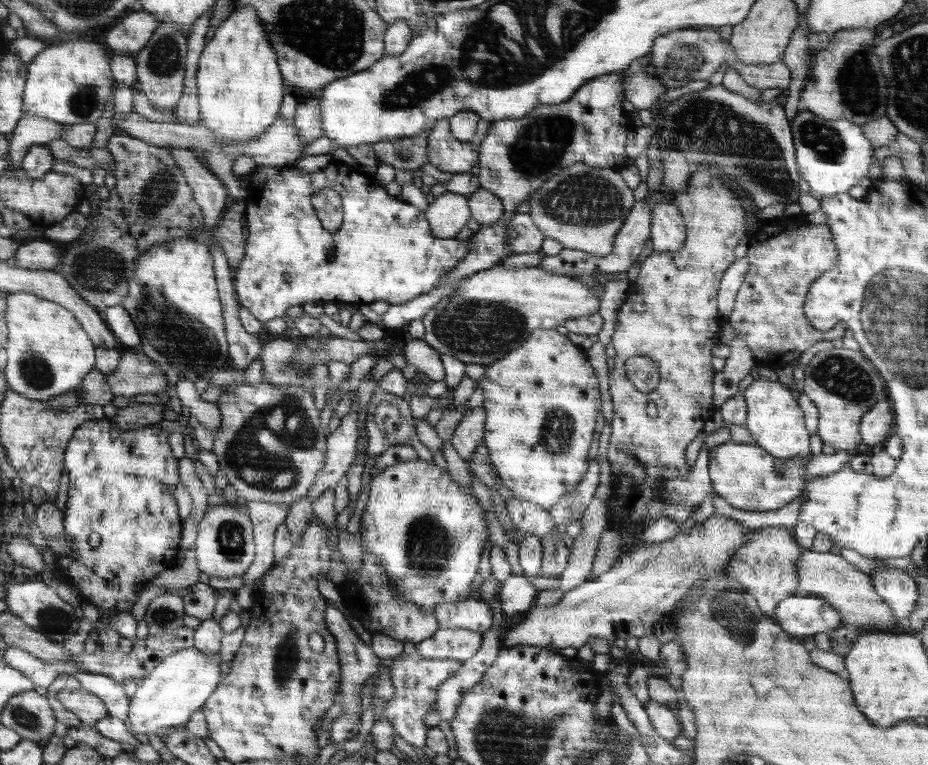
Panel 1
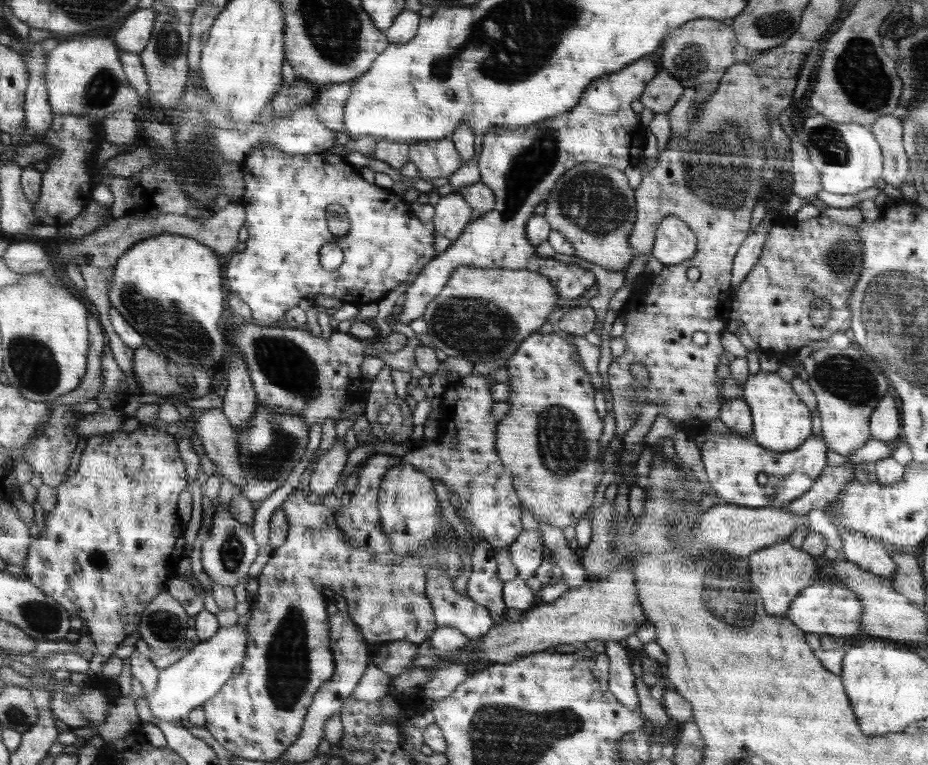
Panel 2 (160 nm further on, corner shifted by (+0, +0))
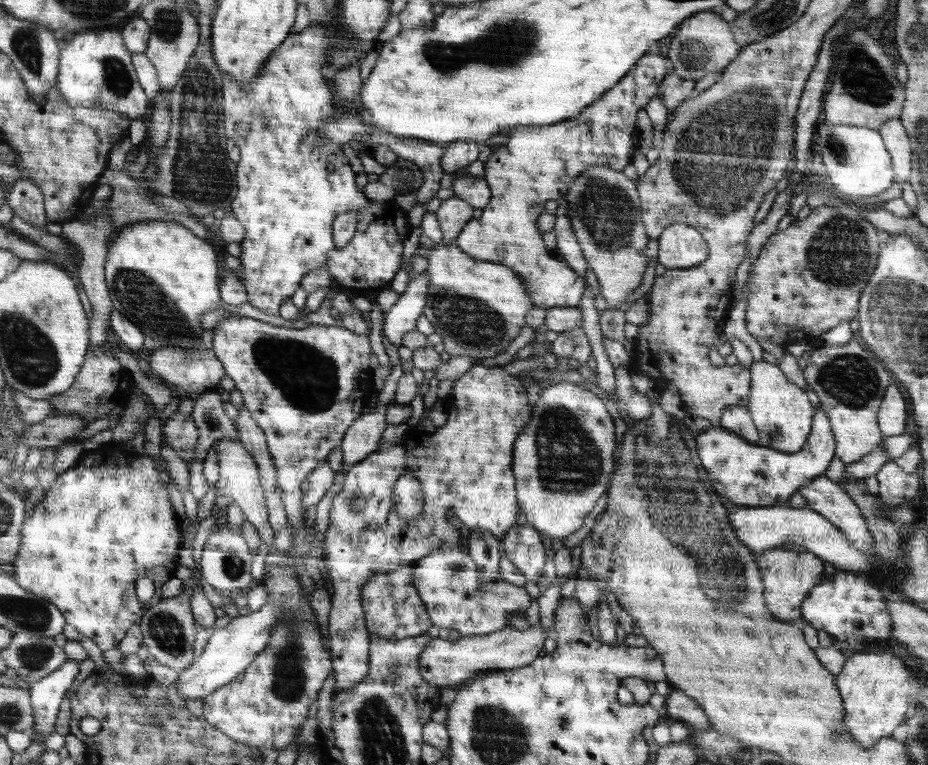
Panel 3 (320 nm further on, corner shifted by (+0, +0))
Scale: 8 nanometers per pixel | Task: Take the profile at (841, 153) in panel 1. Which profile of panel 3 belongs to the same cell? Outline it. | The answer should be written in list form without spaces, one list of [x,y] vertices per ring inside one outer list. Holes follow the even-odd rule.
[[[822,120],[814,132],[813,145],[822,156],[828,170],[830,182],[840,194],[850,196],[874,196],[888,190],[894,184],[892,158],[886,142],[880,138],[878,130],[851,125],[834,125]]]

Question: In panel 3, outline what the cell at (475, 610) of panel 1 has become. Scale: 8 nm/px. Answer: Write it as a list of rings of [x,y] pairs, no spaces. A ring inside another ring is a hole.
[[[459,543],[454,544],[451,550],[450,546],[440,546],[440,550],[434,550],[426,558],[418,560],[414,564],[414,570],[412,570],[414,587],[416,587],[424,607],[426,607],[430,623],[440,628],[453,628],[462,637],[484,635],[507,628],[509,626],[508,619],[524,614],[530,607],[530,596],[524,587],[515,586],[515,584],[503,580],[482,582],[480,574],[482,572],[478,568],[478,564],[470,558],[466,548],[462,548]]]

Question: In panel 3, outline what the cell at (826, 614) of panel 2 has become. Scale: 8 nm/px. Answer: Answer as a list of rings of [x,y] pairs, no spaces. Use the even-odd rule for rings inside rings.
[[[837,570],[834,576],[826,578],[811,590],[808,599],[800,606],[802,622],[817,631],[825,630],[833,637],[840,649],[854,652],[870,648],[876,650],[876,640],[892,637],[893,618],[888,614],[886,600],[880,588],[868,582],[868,576],[861,572],[850,574]]]

